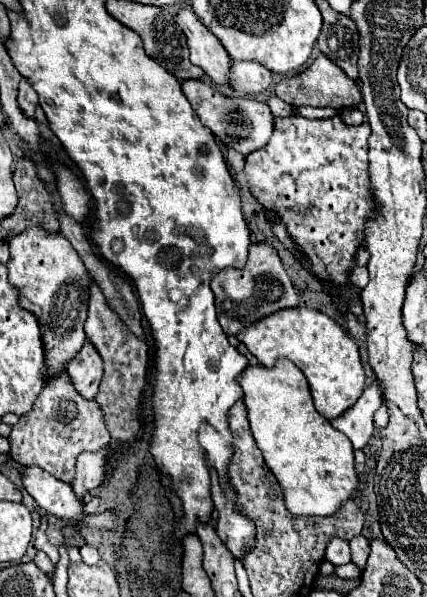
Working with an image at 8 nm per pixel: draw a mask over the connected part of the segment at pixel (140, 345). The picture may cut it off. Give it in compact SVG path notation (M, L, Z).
M91 284L91 298L89 298L89 316L85 322L85 334L95 344L97 352L105 362L105 374L99 386L95 400L99 400L103 414L107 414L107 428L111 438L119 442L133 444L141 434L141 418L139 418L139 404L141 394L147 384L147 366L149 366L149 348L143 340L127 332L127 326L111 312L99 286Z

